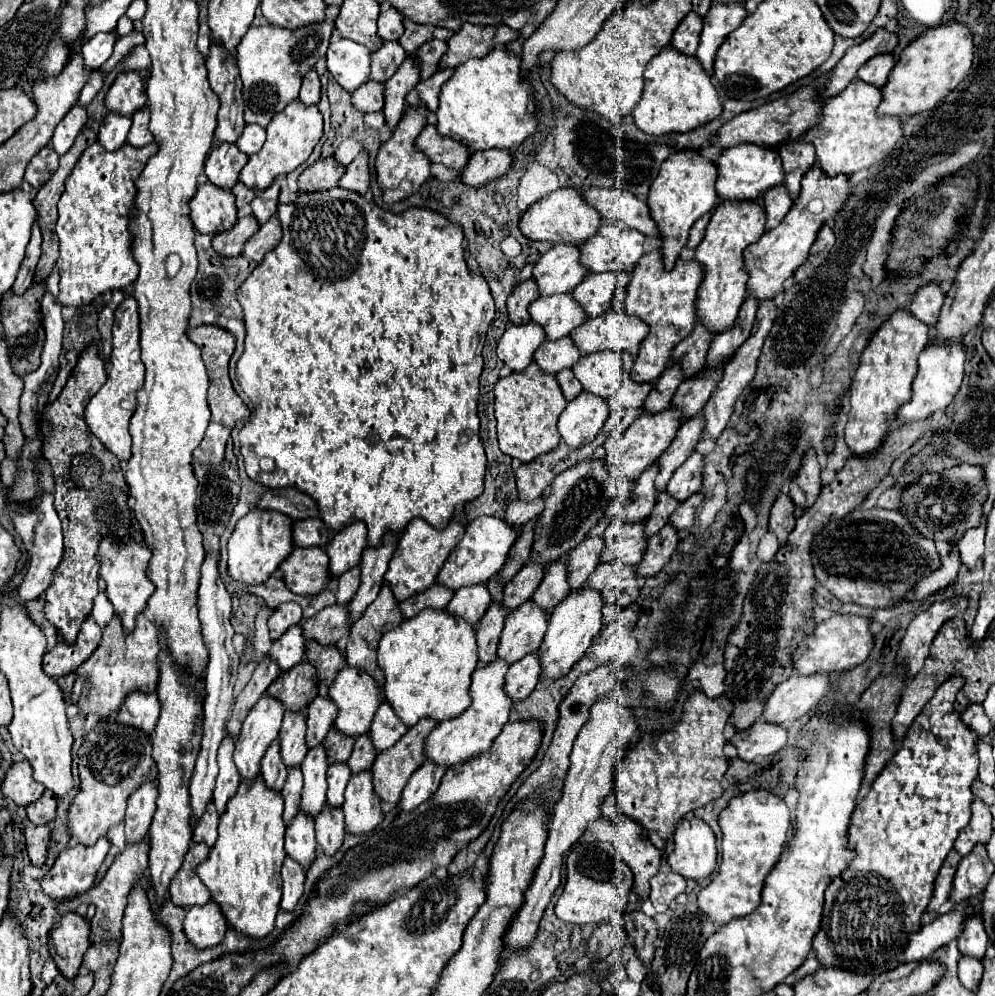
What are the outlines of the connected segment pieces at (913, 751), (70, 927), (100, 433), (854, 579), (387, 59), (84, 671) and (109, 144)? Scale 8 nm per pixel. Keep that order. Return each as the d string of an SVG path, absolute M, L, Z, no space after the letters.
M951 676L937 688L935 696L913 720L901 748L885 764L883 772L871 784L867 796L853 810L849 848L855 850L855 858L825 890L821 928L813 938L815 956L821 966L847 968L855 974L867 974L875 968L887 972L889 962L903 952L909 936L921 928L921 914L929 906L935 876L951 852L959 830L965 828L971 818L971 782L977 778L979 766L975 756L977 734L973 734L953 710L959 688L963 688L963 680L959 676Z
M67 912L51 930L51 956L65 978L73 978L83 962L83 954L91 946L89 920L77 912Z
M127 296L117 312L113 324L113 352L111 352L111 368L107 372L107 382L101 390L89 400L85 406L85 422L89 430L109 448L121 462L131 458L131 434L129 434L129 418L137 408L135 394L143 386L145 380L145 364L141 362L141 346L139 346L139 310L137 300Z
M859 508L827 524L813 540L811 558L817 580L831 594L841 602L875 610L897 606L923 576L929 576L939 566L941 560L935 540L919 536L915 526L909 524L901 512L885 508Z
M397 40L383 42L383 46L375 54L371 54L371 80L387 82L397 72L405 56L407 52Z
M145 614L137 616L135 630L125 636L121 628L121 620L113 616L113 620L103 628L103 638L97 650L75 670L75 684L71 692L71 702L79 708L83 716L97 714L99 720L107 720L119 712L127 694L135 690L153 692L157 688L157 628L147 620Z
M109 112L105 116L105 120L99 126L99 142L107 148L107 150L117 150L121 144L125 144L127 140L127 132L131 128L131 118L117 114L117 112Z

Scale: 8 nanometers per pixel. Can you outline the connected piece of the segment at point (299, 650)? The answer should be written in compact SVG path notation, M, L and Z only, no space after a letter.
M293 624L279 640L273 642L269 656L277 660L281 670L289 670L305 656L305 636L301 624Z

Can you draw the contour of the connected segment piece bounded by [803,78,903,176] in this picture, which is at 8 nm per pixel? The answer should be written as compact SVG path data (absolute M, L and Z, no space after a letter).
M855 78L843 92L827 98L823 106L823 120L819 122L819 126L809 128L803 134L803 138L813 142L813 146L817 148L817 160L829 176L851 176L857 170L871 168L873 164L883 160L897 144L899 136L903 134L901 118L879 116L879 100L881 88L875 88L873 84L863 84L863 80Z

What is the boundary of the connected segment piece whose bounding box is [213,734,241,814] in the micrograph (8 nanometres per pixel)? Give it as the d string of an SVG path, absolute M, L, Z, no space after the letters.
M227 734L223 738L223 744L219 746L219 754L217 754L219 776L217 776L217 786L215 786L215 792L213 792L213 802L215 802L219 814L225 812L227 800L237 792L237 786L241 782L239 770L235 768L235 762L231 760L233 750L235 750L233 744L235 744L235 738L231 738L231 734Z

